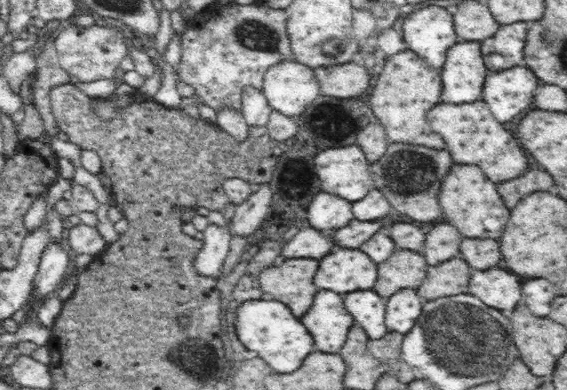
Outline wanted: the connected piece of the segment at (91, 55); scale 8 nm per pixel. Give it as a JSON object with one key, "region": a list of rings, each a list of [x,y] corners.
{"region":[[[64,24],[59,28],[54,44],[63,71],[69,76],[75,76],[81,82],[103,80],[103,72],[105,72],[105,80],[113,78],[117,74],[117,68],[122,66],[129,54],[129,48],[125,44],[125,36],[121,30],[117,32],[113,28],[97,28],[94,24],[89,27]]]}

